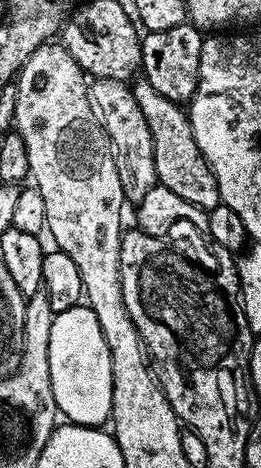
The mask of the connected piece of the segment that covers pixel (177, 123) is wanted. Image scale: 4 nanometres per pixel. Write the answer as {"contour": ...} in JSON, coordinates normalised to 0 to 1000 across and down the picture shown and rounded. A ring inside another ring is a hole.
{"contour":[[[510,173],[502,188],[513,214],[529,214],[529,231],[544,231],[544,248],[559,248],[559,265],[575,271],[575,299],[590,299],[602,391],[651,402],[651,410],[697,419],[697,427],[778,449],[805,451],[847,438],[828,378],[759,316],[759,299],[743,299],[743,274],[736,259],[720,254],[716,233],[693,220],[659,218],[621,205],[571,175]]]}

